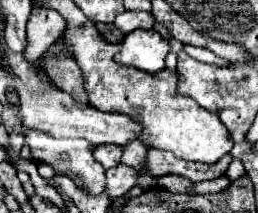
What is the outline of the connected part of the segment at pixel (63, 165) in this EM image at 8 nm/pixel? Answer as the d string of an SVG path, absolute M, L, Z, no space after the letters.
M26 130L26 144L32 156L50 164L56 172L78 172L90 194L102 194L106 188L106 170L94 160L94 144L86 140L54 138L46 132Z

